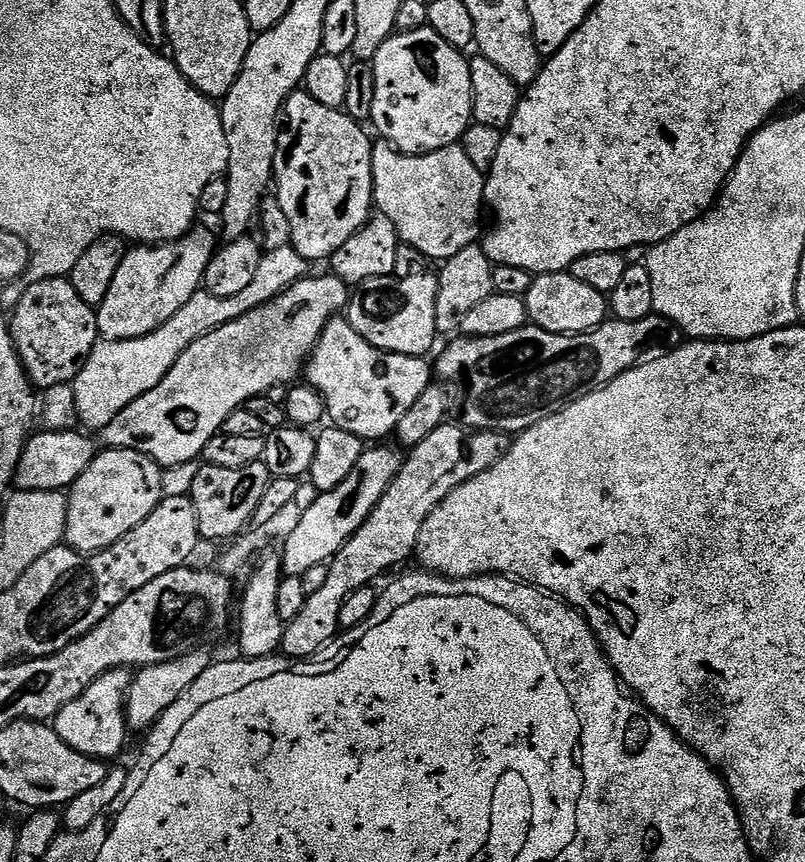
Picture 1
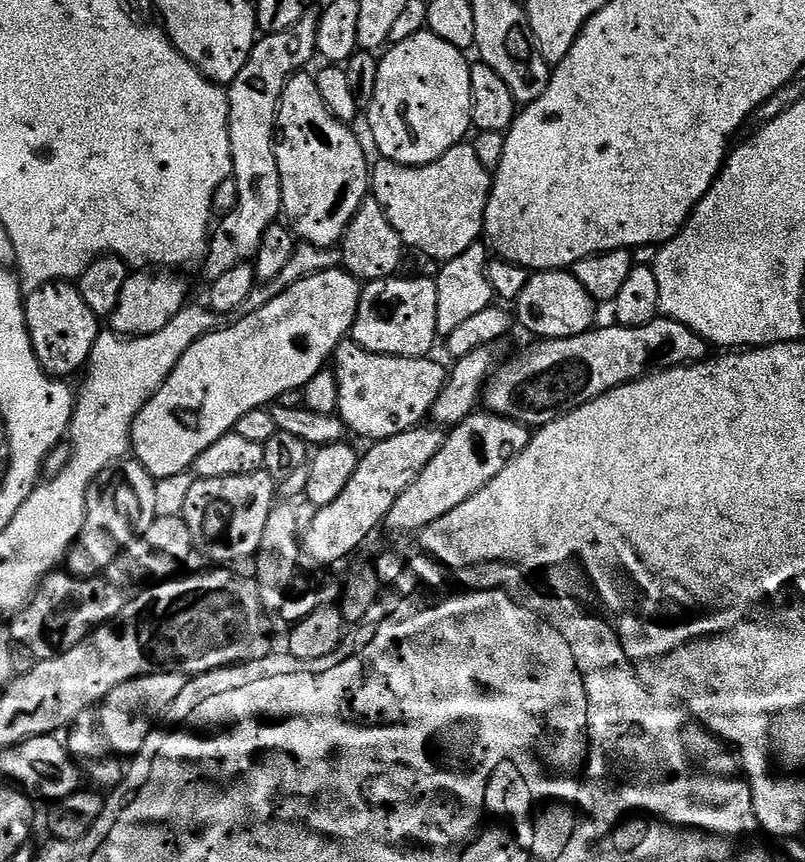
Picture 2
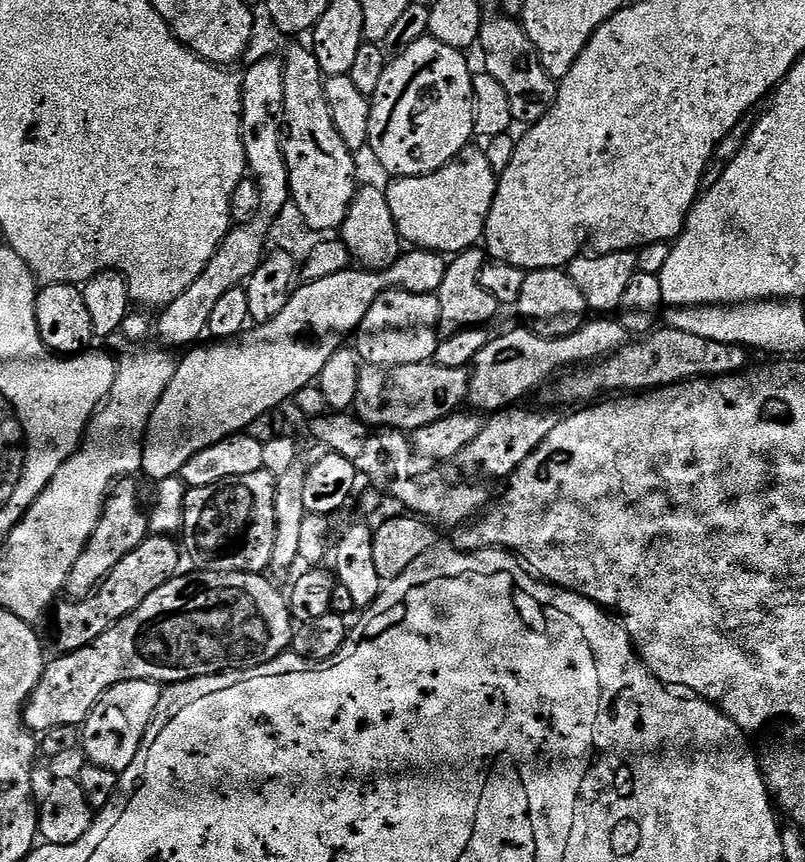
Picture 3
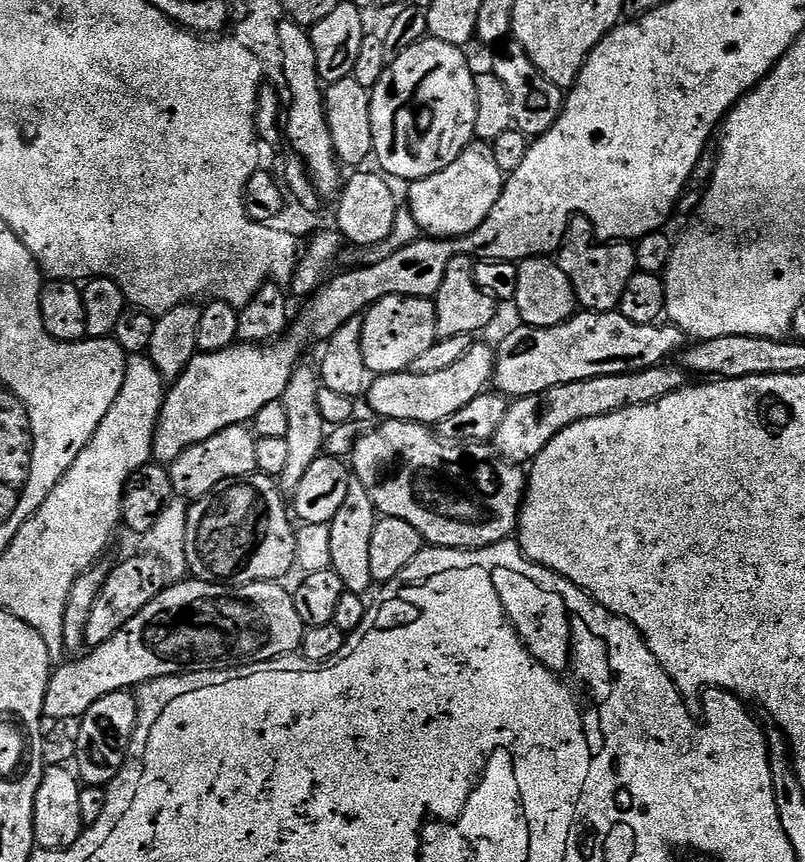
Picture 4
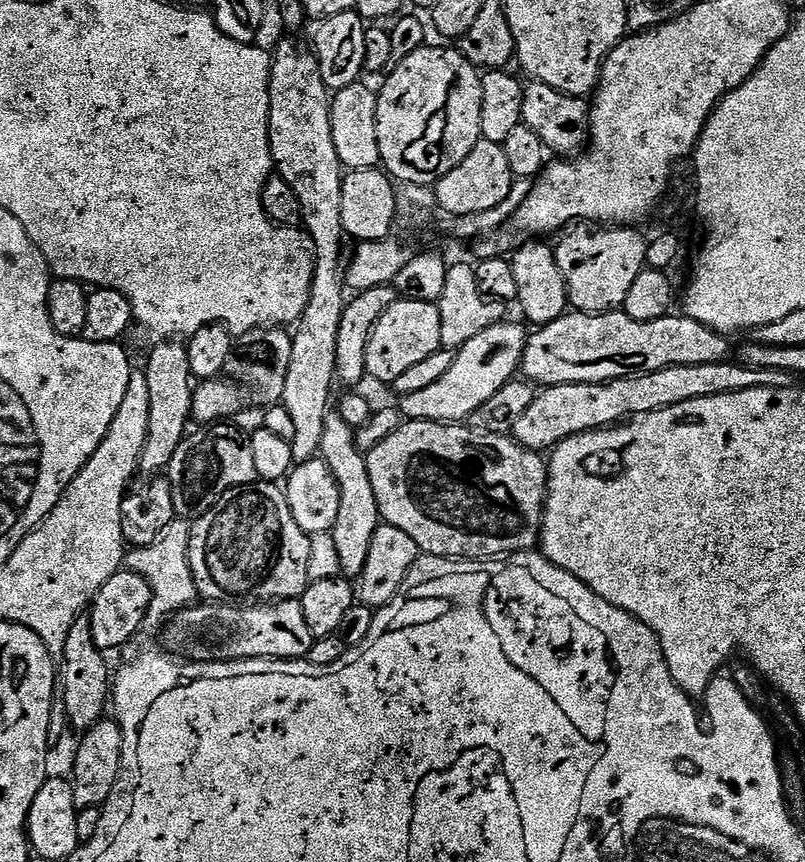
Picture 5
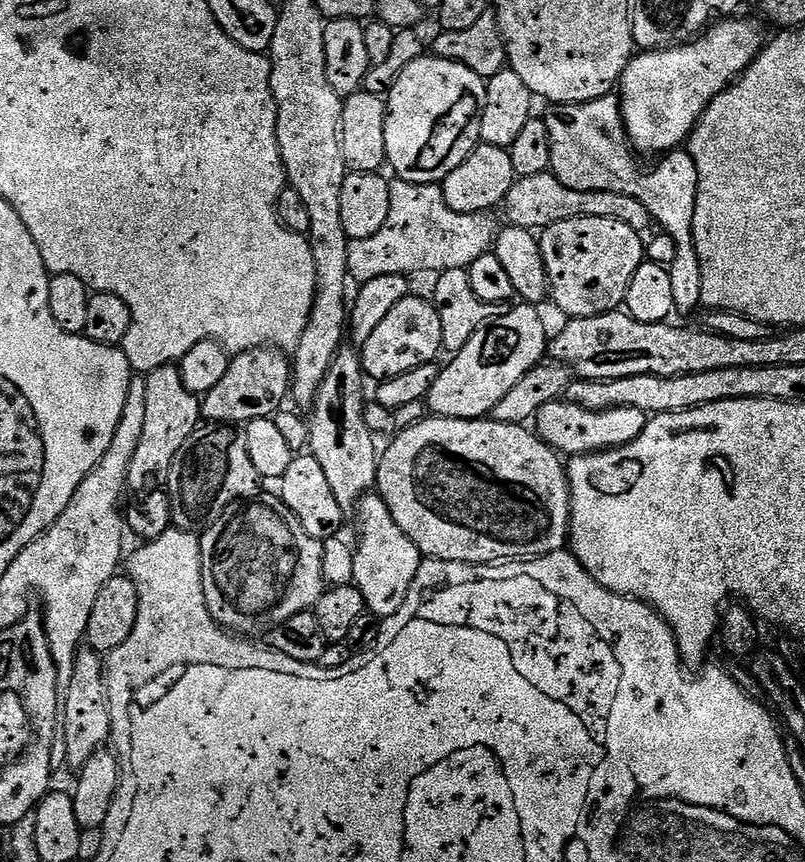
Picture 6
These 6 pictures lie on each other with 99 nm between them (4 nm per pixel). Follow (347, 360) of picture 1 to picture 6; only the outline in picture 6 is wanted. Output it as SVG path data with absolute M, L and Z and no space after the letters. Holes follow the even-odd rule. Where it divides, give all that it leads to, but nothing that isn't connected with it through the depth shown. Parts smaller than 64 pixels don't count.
M523 302L517 303L517 308L509 307L501 311L499 316L492 317L466 342L461 352L455 353L448 365L440 368L434 386L430 386L430 394L426 398L427 411L433 416L458 418L459 420L478 420L487 417L514 390L514 385L526 378L532 368L536 368L545 359L550 348L550 332L544 329L544 320L540 317L541 309Z

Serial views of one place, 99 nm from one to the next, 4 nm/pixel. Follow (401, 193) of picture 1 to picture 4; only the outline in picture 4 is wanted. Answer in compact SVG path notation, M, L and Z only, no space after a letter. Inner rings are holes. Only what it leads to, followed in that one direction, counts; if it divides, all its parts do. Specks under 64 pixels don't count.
M473 139L472 143L466 146L466 150L462 150L462 154L458 154L458 158L454 162L450 162L450 166L446 166L446 170L438 170L438 174L430 174L421 180L411 181L407 185L406 203L413 212L414 220L420 227L421 233L432 238L469 236L471 232L478 230L478 226L482 226L482 222L486 222L490 210L494 210L504 189L505 179L506 174L498 167L491 143L487 140Z

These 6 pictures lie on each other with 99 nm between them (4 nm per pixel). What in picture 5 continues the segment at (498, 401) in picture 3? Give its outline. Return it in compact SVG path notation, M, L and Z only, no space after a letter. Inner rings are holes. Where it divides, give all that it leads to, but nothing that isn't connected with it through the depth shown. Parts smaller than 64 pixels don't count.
M572 310L554 322L539 325L529 335L528 345L524 348L522 376L546 388L578 382L601 384L623 376L642 376L645 372L657 372L670 366L722 362L730 356L728 340L725 333L715 332L683 314L669 314L654 322L638 322L623 310Z

